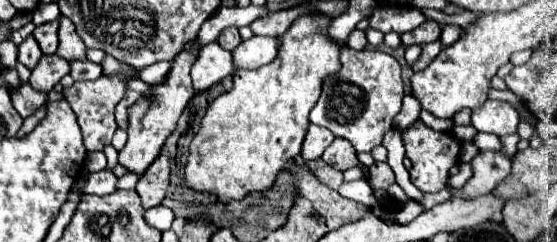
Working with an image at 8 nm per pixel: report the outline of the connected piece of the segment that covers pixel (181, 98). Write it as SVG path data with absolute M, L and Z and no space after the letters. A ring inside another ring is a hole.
M198 49L192 51L180 51L176 59L172 61L172 67L166 75L166 79L158 85L150 85L152 95L142 95L134 105L130 105L130 115L128 115L128 141L124 149L120 151L120 165L128 167L128 171L142 175L150 163L160 155L160 149L166 141L166 137L176 129L176 123L186 109L188 101L194 97L192 81L190 81L190 67L196 59Z

